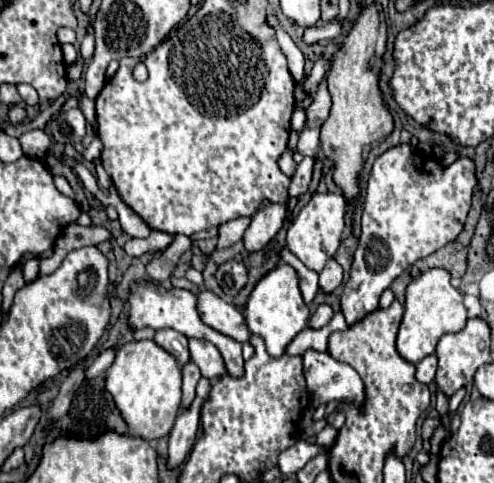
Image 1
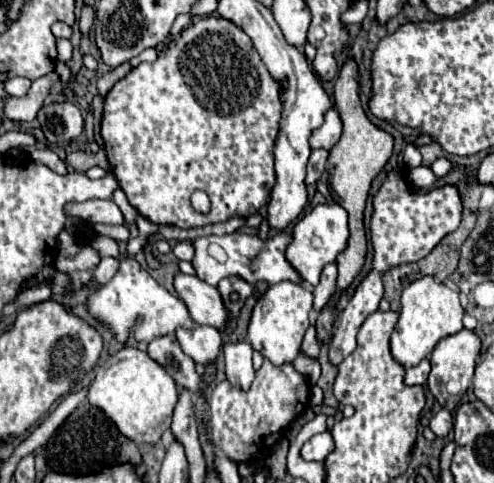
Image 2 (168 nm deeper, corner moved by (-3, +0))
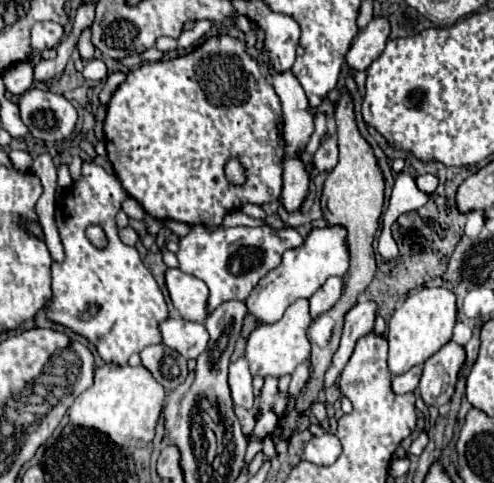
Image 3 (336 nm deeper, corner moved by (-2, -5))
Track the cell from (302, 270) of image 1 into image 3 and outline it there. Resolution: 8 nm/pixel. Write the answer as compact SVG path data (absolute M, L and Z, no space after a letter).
M192 226L192 232L180 238L180 250L176 256L182 272L204 280L210 288L208 310L212 312L226 300L246 300L248 294L258 286L258 282L280 264L284 250L300 246L302 242L302 236L294 228L272 230L268 226L218 226L212 232L206 232L204 226Z

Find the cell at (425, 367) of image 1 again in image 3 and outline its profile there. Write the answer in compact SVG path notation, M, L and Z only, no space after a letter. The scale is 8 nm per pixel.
M414 366L414 368L410 368L406 374L394 376L394 380L392 380L392 390L394 390L396 394L414 392L414 390L418 388L420 374L422 374L422 366Z

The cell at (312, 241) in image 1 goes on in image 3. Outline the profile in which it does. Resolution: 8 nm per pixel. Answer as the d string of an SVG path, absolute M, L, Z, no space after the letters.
M338 224L312 228L304 238L304 244L294 250L286 250L280 266L274 268L274 272L268 272L260 280L258 288L254 288L254 292L246 298L248 312L254 314L260 322L276 322L292 302L298 298L310 298L330 276L344 276L348 272L346 234L346 228Z

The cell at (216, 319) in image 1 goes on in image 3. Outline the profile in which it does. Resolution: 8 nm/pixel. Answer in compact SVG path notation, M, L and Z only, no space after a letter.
M170 268L166 272L166 286L174 308L190 322L206 322L208 316L208 286L182 270Z

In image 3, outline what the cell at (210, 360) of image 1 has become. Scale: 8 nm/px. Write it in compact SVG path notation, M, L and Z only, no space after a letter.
M168 318L160 324L162 342L180 352L186 360L196 360L208 346L208 330L184 318Z

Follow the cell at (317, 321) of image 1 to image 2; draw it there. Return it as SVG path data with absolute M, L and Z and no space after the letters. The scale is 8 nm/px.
M311 325L305 333L305 339L303 339L303 345L301 345L301 353L309 359L317 359L319 355L319 343L317 343L317 337L315 337L315 327Z

